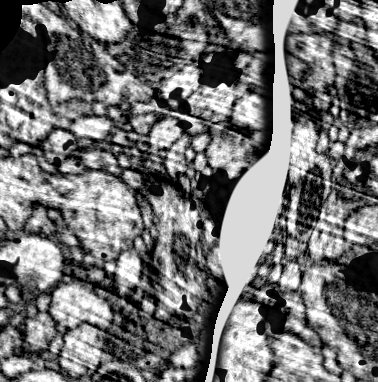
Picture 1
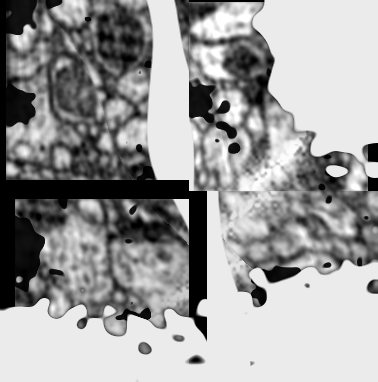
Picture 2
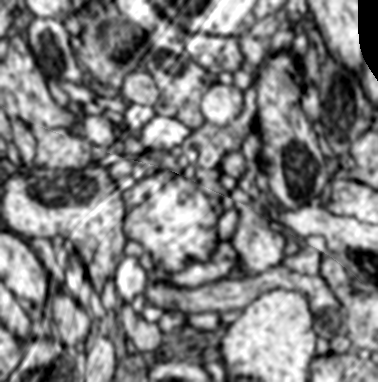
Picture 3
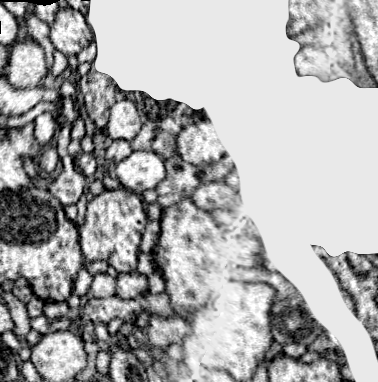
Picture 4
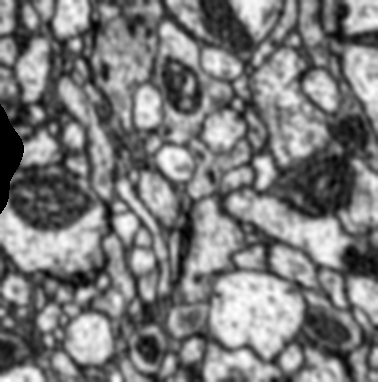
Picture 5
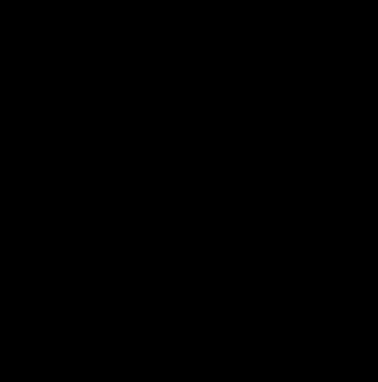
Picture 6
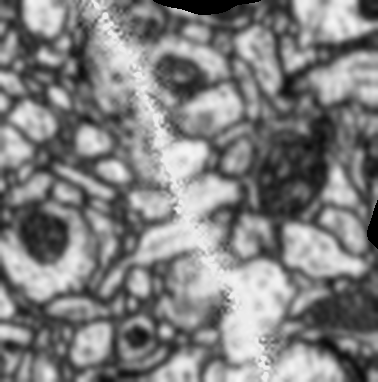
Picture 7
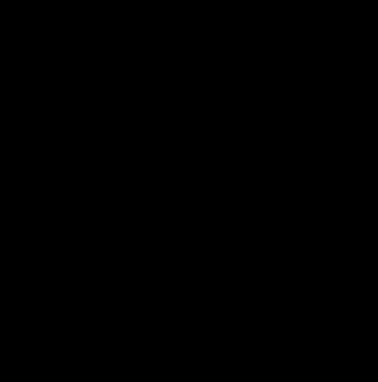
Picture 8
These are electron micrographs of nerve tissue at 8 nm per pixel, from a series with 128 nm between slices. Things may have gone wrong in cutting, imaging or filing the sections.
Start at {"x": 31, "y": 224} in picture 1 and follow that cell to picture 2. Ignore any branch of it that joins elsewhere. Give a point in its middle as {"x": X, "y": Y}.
{"x": 37, "y": 287}

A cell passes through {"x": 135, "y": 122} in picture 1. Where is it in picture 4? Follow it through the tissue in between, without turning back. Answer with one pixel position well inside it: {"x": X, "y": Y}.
{"x": 119, "y": 150}

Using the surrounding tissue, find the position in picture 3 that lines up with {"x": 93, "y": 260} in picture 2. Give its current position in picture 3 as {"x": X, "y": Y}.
{"x": 111, "y": 215}

